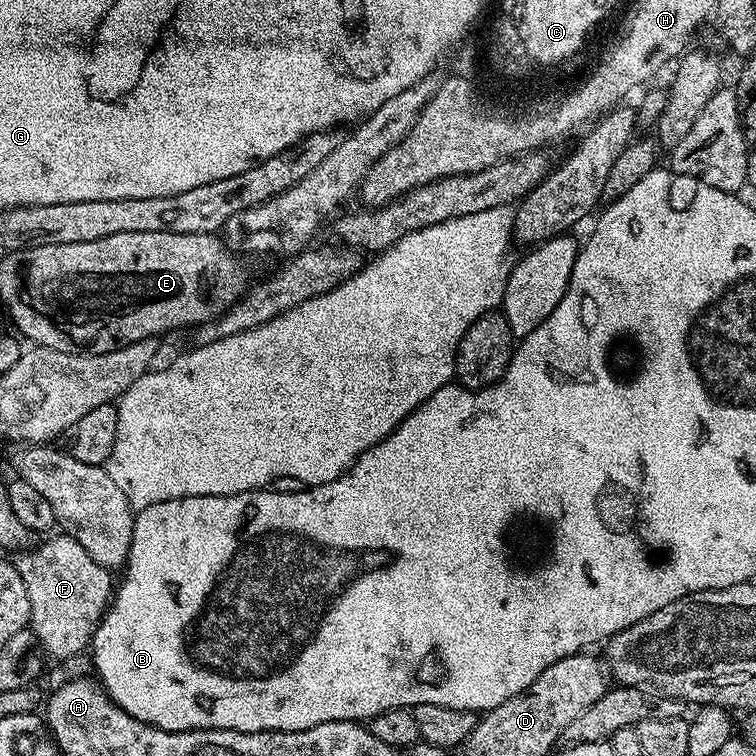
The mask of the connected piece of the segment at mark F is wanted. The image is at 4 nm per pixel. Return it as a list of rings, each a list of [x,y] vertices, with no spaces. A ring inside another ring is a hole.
[[[65,534],[56,535],[33,552],[21,551],[14,563],[26,584],[26,598],[30,600],[28,623],[37,645],[47,655],[49,652],[60,660],[68,660],[91,645],[96,627],[114,595],[114,580],[112,584],[113,573],[94,562],[78,541]]]

